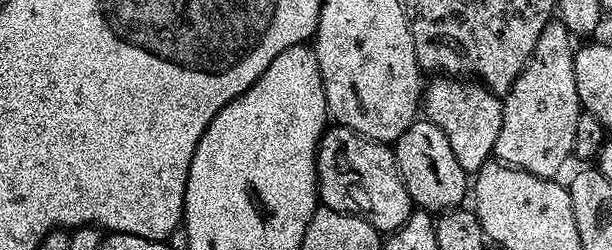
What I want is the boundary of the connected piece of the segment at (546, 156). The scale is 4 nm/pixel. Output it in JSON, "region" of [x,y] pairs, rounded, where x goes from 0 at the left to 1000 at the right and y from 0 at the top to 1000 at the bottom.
{"region":[[[897,84],[873,180],[866,244],[822,384],[820,520],[807,608],[815,648],[873,692],[887,716],[908,716],[922,648],[935,620],[938,500],[951,452],[944,340],[938,340],[938,144],[913,84]]]}

